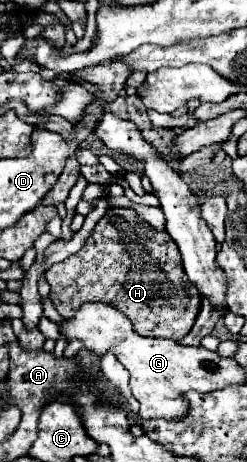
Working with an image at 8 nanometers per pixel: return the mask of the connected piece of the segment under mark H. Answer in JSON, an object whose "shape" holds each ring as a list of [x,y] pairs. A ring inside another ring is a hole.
{"shape":[[[132,208],[108,210],[106,216],[96,224],[94,234],[88,238],[86,246],[64,262],[54,264],[46,272],[46,282],[52,288],[50,300],[62,316],[70,316],[84,302],[103,302],[124,312],[140,336],[152,338],[182,340],[194,326],[202,304],[202,294],[198,294],[198,288],[186,278],[178,246],[174,246],[172,238],[166,232],[152,228]]]}

